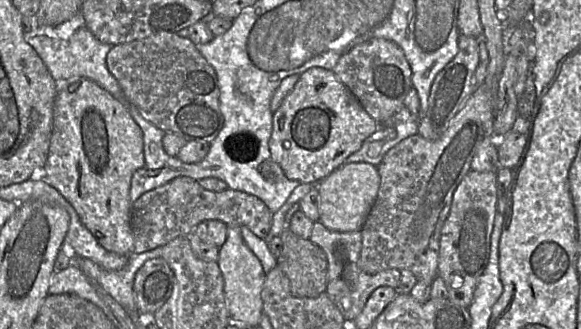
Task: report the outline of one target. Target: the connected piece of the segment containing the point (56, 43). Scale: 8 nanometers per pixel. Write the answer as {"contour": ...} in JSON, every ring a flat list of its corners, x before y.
{"contour":[[85,27,79,28,69,39,62,40,48,35,29,37,24,33,25,40,35,49,44,61,52,77,58,80,72,78,98,78,98,80,113,80,113,75,107,67,107,54,113,45,100,42]]}

